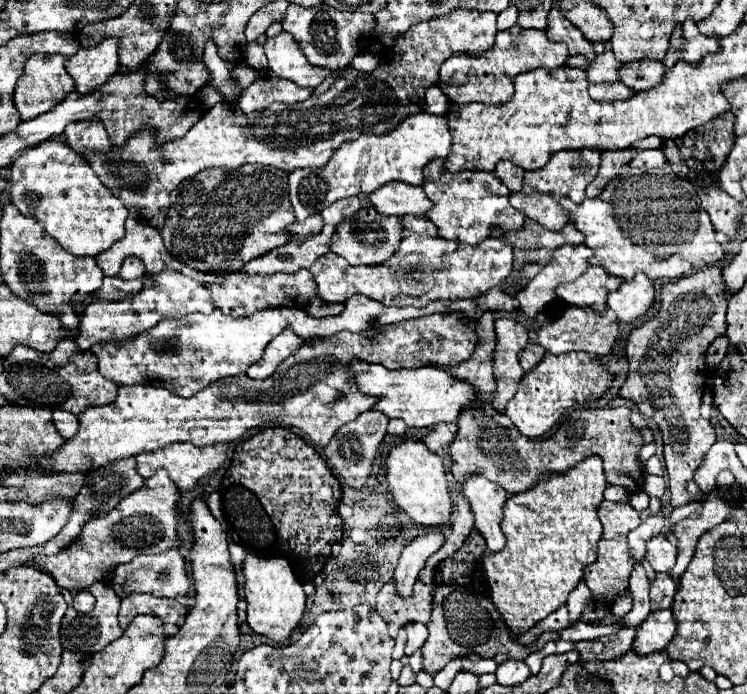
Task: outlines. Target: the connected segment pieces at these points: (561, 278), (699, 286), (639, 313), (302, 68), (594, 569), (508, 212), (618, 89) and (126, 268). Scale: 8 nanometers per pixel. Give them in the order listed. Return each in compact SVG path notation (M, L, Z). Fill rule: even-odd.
M565 243L553 251L553 259L541 269L541 273L529 281L529 287L517 293L521 313L535 317L555 299L555 289L561 283L575 281L589 267L593 251L587 245Z
M705 267L693 277L663 285L659 315L641 327L635 327L627 343L627 357L631 365L639 367L629 367L629 377L619 395L633 403L649 401L655 407L653 419L663 433L665 465L671 489L669 503L673 507L707 499L707 495L693 499L687 493L687 483L693 481L705 453L717 441L711 421L701 417L699 407L705 391L705 351L717 337L725 335L725 311L727 301L723 295L721 269Z
M637 273L633 281L627 281L617 291L609 293L607 305L609 305L609 309L613 309L617 313L619 321L633 323L633 321L645 317L649 307L655 301L657 301L657 295L655 295L653 283L645 275Z
M281 31L279 35L267 39L265 43L265 55L269 61L269 69L283 79L289 79L301 87L317 87L331 71L325 71L321 67L313 67L297 41L291 33Z
M603 501L599 507L599 519L603 523L603 537L599 541L597 561L585 569L585 585L591 589L593 599L601 605L609 605L617 595L629 587L629 575L633 571L633 557L629 555L627 533L641 525L639 513L631 507L629 501Z
M435 157L425 165L423 175L425 175L423 191L433 201L433 207L427 211L427 217L435 223L443 239L453 239L471 245L487 239L491 235L491 229L511 233L519 231L525 225L527 217L509 205L511 191L493 173L483 171L451 173L445 169L445 159Z
M619 81L619 83L607 83L607 85L589 85L589 95L595 101L625 101L635 97L635 91Z
M129 256L123 261L123 267L119 271L121 279L137 279L146 274L144 263L135 256Z

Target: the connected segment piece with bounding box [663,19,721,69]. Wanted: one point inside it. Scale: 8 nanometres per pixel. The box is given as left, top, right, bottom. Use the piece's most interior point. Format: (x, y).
(697, 45)

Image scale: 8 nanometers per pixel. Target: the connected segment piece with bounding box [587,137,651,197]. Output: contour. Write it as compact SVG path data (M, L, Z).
M651 137L639 141L637 145L627 147L623 151L605 151L601 155L601 171L597 173L597 179L593 183L589 183L587 197L597 197L611 179L619 177L619 169L629 165L629 161L635 157L635 153L639 153L643 149L649 149L649 147L651 147Z

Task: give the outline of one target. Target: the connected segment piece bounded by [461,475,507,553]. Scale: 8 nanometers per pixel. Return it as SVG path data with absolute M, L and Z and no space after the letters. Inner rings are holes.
M469 475L467 481L461 483L461 493L471 503L475 513L475 529L485 537L487 549L491 553L501 551L505 547L505 535L501 531L503 505L507 501L505 489L485 477Z

